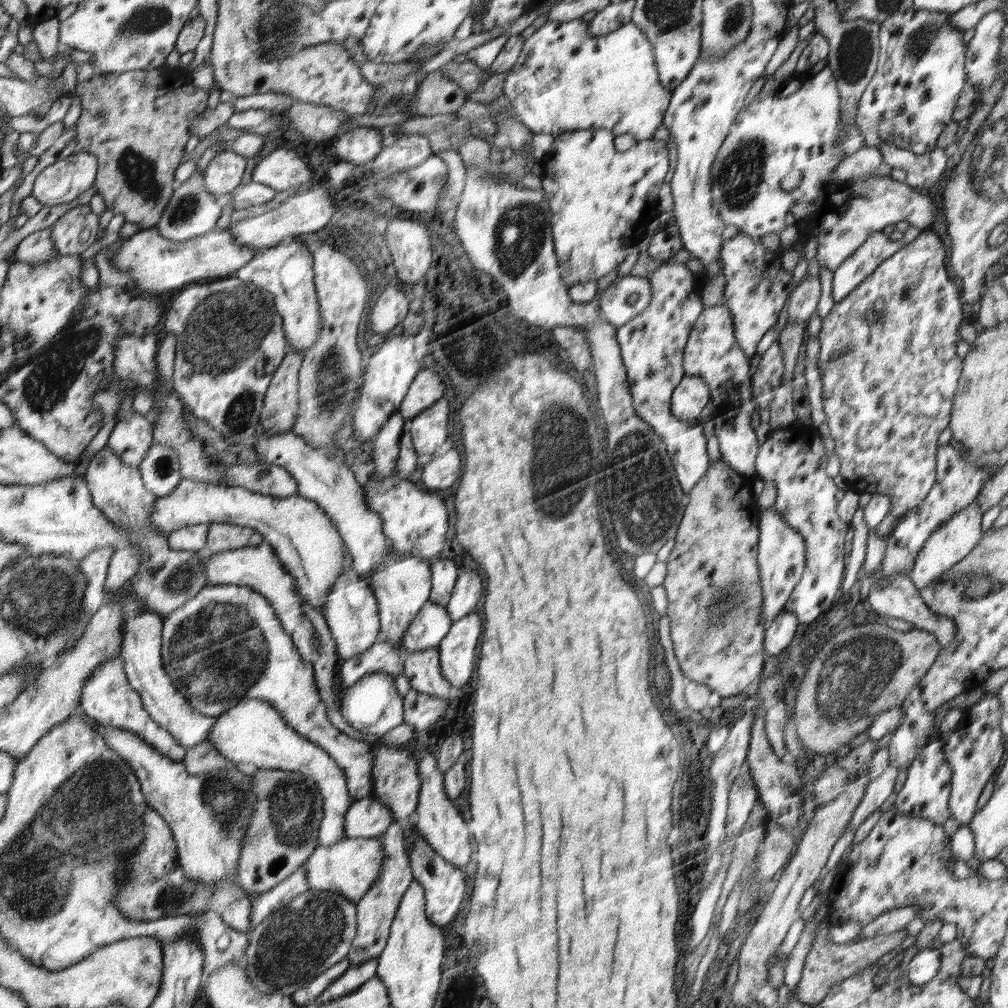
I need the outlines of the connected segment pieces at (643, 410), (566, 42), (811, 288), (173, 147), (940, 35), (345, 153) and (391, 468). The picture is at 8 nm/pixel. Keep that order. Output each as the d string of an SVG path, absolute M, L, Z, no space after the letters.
M681 263L672 266L660 264L648 276L648 280L651 286L650 304L642 314L619 326L618 341L622 348L621 356L627 369L635 411L662 437L674 462L679 483L688 494L707 474L710 460L706 454L703 425L699 426L700 430L688 432L688 423L678 420L671 412L671 399L674 398L675 388L686 375L683 356L692 325L698 315L709 307L702 302L702 290L708 279L701 272L692 272L688 264Z
M582 17L566 22L547 20L526 39L504 80L503 91L526 128L534 135L545 133L554 138L568 132L606 129L615 137L630 134L636 143L644 142L654 138L671 103L671 93L659 83L654 45L638 25L630 22L606 36L594 38Z
M805 275L788 299L788 320L790 324L808 320L820 300L820 279L814 275Z
M164 64L154 70L111 73L107 77L94 76L80 83L72 93L80 97L84 109L76 124L76 151L99 156L100 174L95 185L97 192L104 195L115 214L123 214L127 221L138 223L143 228L156 227L178 190L176 172L184 158L186 144L192 138L192 124L209 110L210 91L194 86L192 74L177 65Z
M912 6L904 12L892 14L884 22L880 24L879 30L879 59L877 60L877 69L871 78L871 81L864 89L863 95L860 97L858 109L856 112L855 124L862 136L876 133L882 143L896 145L900 148L906 148L912 153L922 155L936 148L936 138L940 136L942 128L952 120L952 112L956 108L956 100L958 100L960 91L967 82L966 54L967 44L962 41L962 36L966 30L958 30L951 26L951 14L953 12L936 12L935 10L915 10Z
M360 127L342 133L332 141L332 151L340 160L352 165L370 165L375 156L383 151L380 128Z
M396 412L372 439L373 478L387 478L397 472L396 463L402 446L402 436L407 427L405 418Z

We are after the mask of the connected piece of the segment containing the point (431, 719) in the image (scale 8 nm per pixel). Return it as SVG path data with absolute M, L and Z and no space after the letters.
M411 689L404 696L404 723L409 723L416 730L425 731L442 718L450 701L448 698L438 698Z

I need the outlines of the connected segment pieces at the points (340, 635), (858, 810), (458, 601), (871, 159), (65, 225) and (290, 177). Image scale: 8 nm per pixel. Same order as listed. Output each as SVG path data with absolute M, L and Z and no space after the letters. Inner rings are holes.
M347 559L343 572L330 589L324 604L324 619L332 638L336 643L336 653L340 662L344 662L370 649L381 638L378 601L370 588L369 582L363 580L361 574L352 570L350 559Z
M890 765L878 777L870 780L866 795L855 808L851 818L852 824L848 824L848 828L857 829L872 812L880 809L888 796L894 792L894 782L896 782L898 772L900 772L898 767Z
M467 563L458 569L455 588L448 606L445 607L451 620L456 622L470 615L480 598L482 598L482 578L474 570L470 570L470 564Z
M862 147L854 154L840 161L834 170L836 181L850 181L876 170L882 163L883 156L878 147Z
M91 203L70 209L53 225L54 232L52 236L54 236L54 244L56 244L57 250L60 250L62 255L81 255L86 252L98 240L98 224L100 224L100 217L92 210ZM86 228L91 228L91 237L86 242L82 242L82 232Z
M280 148L270 152L256 164L252 181L266 184L279 193L306 185L308 180L310 181L310 176L312 172L292 150Z

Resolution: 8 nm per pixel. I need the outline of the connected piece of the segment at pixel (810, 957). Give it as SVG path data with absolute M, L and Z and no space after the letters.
M823 918L818 926L818 932L811 949L805 958L801 979L795 988L795 999L802 1004L817 1005L822 1002L822 999L834 985L838 985L844 979L854 976L867 966L871 966L887 952L906 945L907 932L905 927L894 933L878 935L872 939L862 939L848 944L834 943L831 939L828 939L829 929L828 922Z

